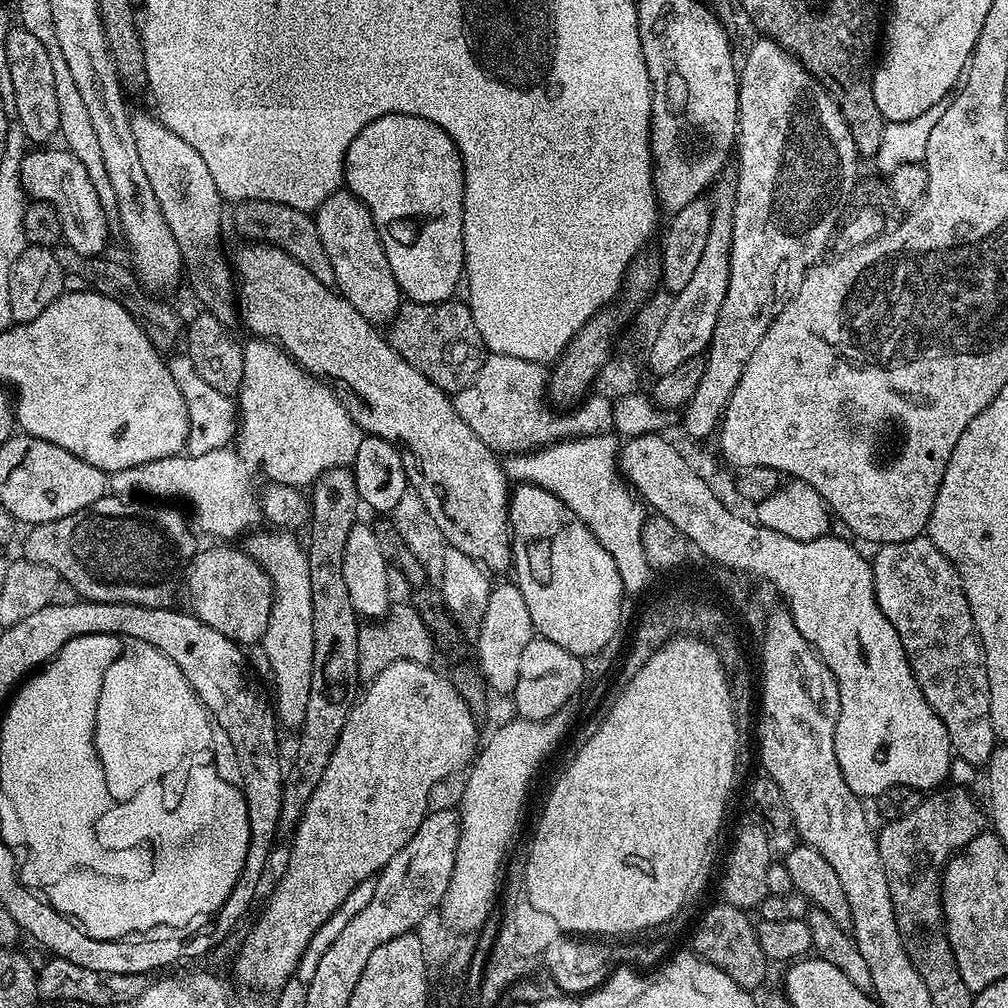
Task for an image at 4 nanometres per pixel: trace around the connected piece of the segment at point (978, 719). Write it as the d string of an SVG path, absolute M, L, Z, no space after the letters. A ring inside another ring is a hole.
M912 578L912 580L894 580L896 588L904 586L904 592L879 592L876 595L882 614L894 626L898 638L908 655L914 678L934 714L942 718L948 736L952 740L952 751L957 757L977 766L987 765L992 751L998 746L998 737L992 725L990 714L990 682L986 670L986 658L980 636L966 602L966 594L960 578Z

